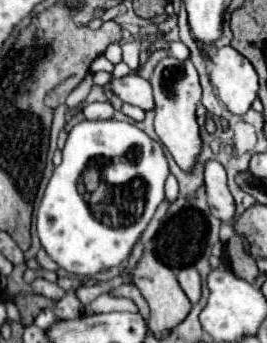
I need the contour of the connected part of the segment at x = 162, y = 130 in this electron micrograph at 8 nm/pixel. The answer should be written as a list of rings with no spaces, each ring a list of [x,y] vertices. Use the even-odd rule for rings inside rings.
[[[165,56],[157,62],[153,76],[151,76],[153,96],[155,96],[155,132],[159,140],[165,144],[173,160],[189,172],[193,168],[193,162],[201,150],[201,136],[199,136],[199,124],[195,116],[195,108],[201,100],[201,86],[199,76],[193,66],[193,62],[179,62],[173,56]]]

